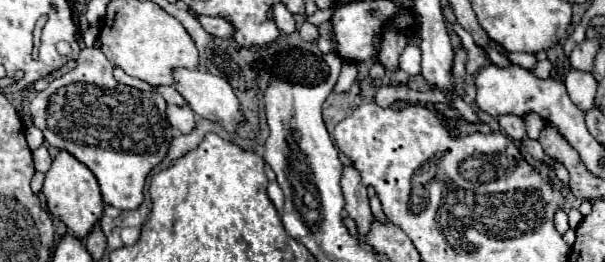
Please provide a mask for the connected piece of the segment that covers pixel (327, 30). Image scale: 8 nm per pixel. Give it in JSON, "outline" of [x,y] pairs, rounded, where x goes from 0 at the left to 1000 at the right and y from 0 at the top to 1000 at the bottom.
{"outline":[[[537,76],[537,84],[531,84],[524,99],[524,115],[527,115],[527,137],[534,137],[534,145],[540,145],[547,160],[547,191],[557,198],[557,160],[554,160],[554,137],[550,137],[550,84]]]}

